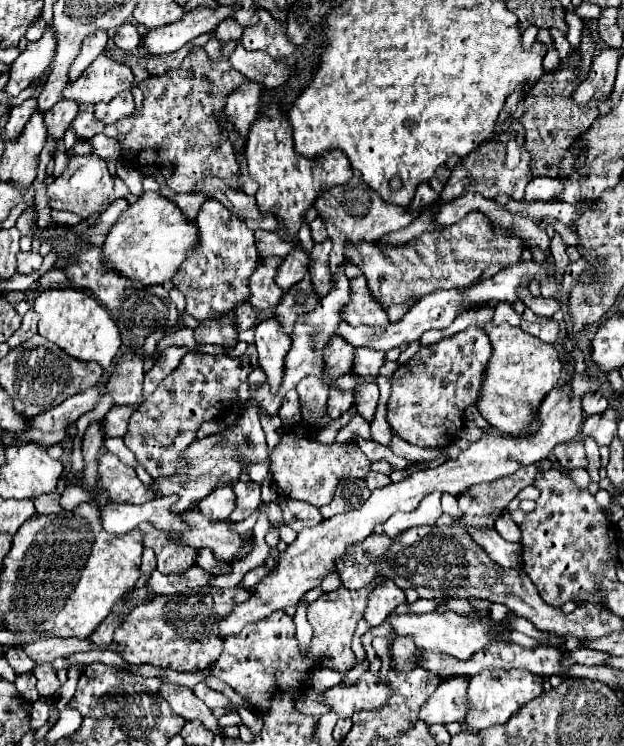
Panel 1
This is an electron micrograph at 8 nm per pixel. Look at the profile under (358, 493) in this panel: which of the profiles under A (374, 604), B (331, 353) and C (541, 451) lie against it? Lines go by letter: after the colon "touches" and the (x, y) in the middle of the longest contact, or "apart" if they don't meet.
A: apart
B: apart
C: touches (350, 509)

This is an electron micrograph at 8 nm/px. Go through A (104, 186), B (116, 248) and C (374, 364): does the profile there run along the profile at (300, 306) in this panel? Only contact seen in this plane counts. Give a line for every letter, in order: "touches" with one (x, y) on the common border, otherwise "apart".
A: apart
B: apart
C: apart

